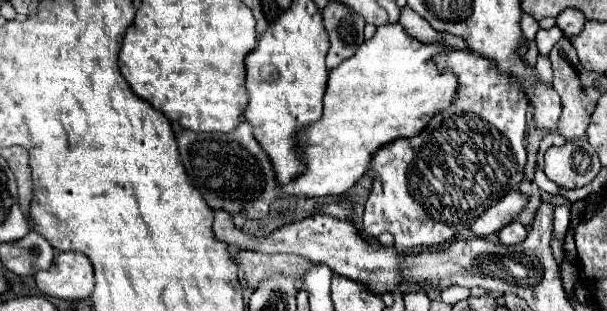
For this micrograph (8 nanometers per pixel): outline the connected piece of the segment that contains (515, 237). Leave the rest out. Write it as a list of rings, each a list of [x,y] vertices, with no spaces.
[[[512,221],[510,225],[506,225],[498,231],[498,239],[504,245],[516,245],[516,243],[522,243],[526,239],[526,233],[528,233],[528,229],[522,223]]]

